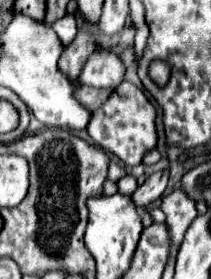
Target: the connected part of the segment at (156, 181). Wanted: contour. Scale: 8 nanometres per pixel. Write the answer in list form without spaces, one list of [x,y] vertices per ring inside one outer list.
[[[160,171],[160,173],[152,173],[132,195],[132,201],[136,203],[138,209],[144,209],[146,205],[154,203],[156,199],[162,197],[164,189],[168,183],[168,171]]]

